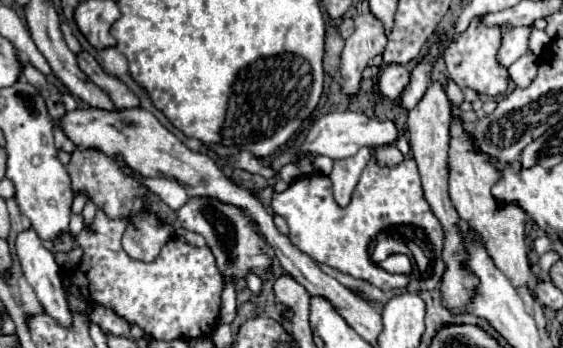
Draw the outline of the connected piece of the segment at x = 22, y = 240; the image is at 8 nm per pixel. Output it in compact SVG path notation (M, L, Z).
M33 228L21 232L17 236L17 256L19 256L19 262L21 262L21 268L23 268L23 274L27 278L27 282L31 284L33 292L37 294L43 310L57 320L57 324L69 328L73 324L73 314L67 306L67 300L65 300L65 290L63 290L63 276L61 276L61 270L57 266L57 262L53 260L53 254L41 244L41 238L37 236L37 232Z

